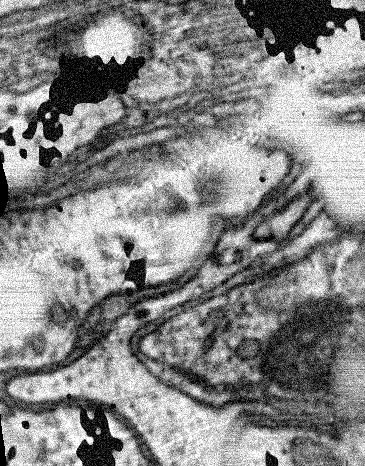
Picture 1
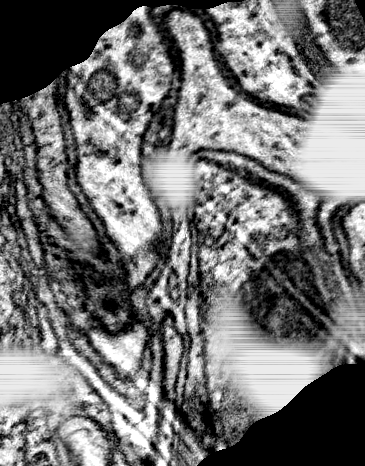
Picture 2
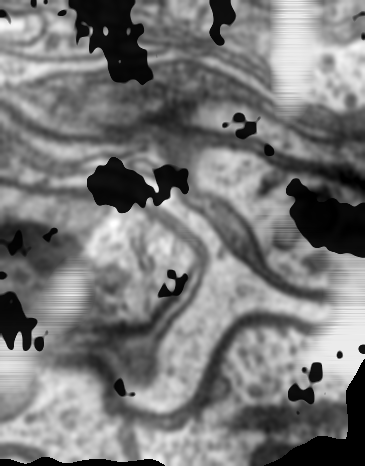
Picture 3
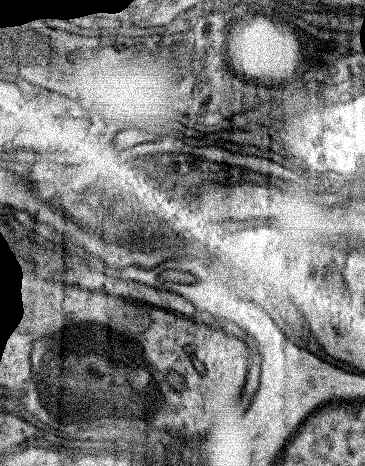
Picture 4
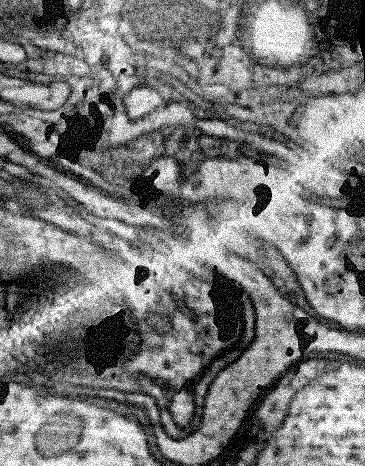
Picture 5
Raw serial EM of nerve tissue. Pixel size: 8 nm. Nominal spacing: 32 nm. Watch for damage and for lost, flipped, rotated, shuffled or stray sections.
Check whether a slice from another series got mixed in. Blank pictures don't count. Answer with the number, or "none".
none

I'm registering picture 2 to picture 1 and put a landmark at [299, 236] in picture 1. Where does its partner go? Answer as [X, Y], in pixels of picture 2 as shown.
[191, 356]

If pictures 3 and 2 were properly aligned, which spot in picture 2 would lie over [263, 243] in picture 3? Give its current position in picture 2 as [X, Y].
[147, 114]

